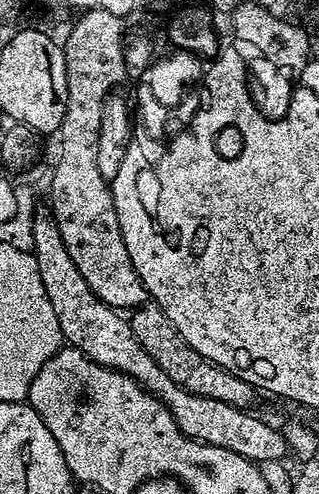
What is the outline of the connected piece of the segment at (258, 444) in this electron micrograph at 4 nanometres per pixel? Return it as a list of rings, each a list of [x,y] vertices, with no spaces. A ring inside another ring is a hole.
[[[48,210],[41,211],[38,215],[34,214],[32,220],[32,253],[39,265],[43,293],[47,293],[51,309],[55,309],[61,338],[68,346],[84,353],[92,363],[130,375],[143,390],[155,396],[169,410],[175,425],[179,425],[179,429],[189,439],[227,448],[256,463],[281,461],[285,455],[288,456],[287,439],[282,430],[277,431],[244,408],[227,405],[211,397],[199,397],[175,385],[175,381],[171,381],[171,377],[167,377],[167,373],[155,365],[155,357],[151,357],[151,353],[139,345],[128,318],[91,293],[91,285],[83,281],[83,273],[79,273],[75,261],[71,261],[71,253],[67,253],[67,245],[63,245],[63,233],[59,233],[59,225],[55,225],[52,214]]]

